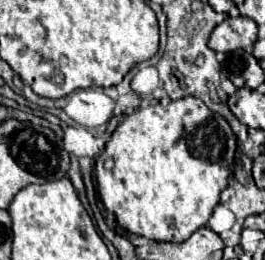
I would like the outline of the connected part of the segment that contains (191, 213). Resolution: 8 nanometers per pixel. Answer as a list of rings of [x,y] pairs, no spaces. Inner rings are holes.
[[[182,97],[178,101],[140,107],[116,127],[102,155],[95,160],[98,195],[108,213],[112,213],[126,231],[162,243],[182,243],[194,231],[208,225],[214,207],[220,203],[222,191],[228,187],[236,153],[236,135],[228,121],[214,113],[198,97]]]

